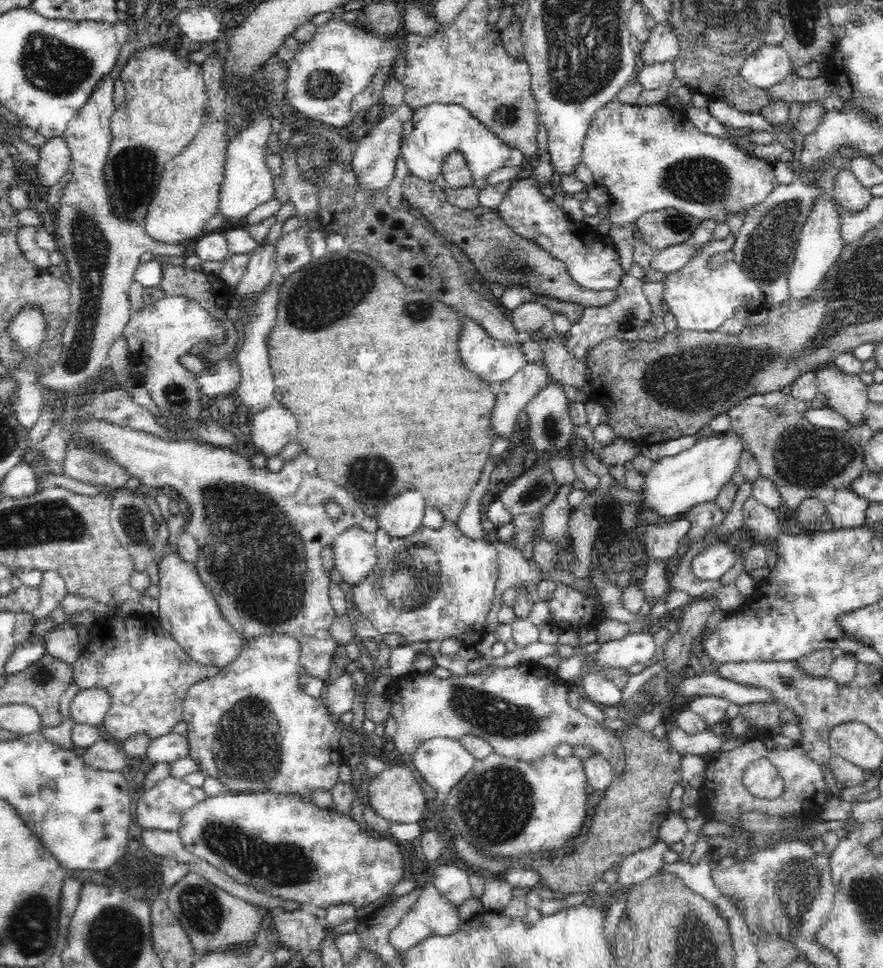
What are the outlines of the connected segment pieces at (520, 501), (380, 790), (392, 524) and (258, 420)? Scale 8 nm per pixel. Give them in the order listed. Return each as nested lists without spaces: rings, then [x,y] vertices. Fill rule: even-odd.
[[[540,461],[532,468],[529,468],[524,474],[515,478],[510,486],[502,490],[499,500],[512,517],[527,513],[540,515],[544,511],[544,508],[547,508],[553,502],[560,487],[561,485],[554,479],[550,467]]]
[[[402,759],[396,763],[386,765],[386,768],[375,776],[372,776],[368,784],[368,796],[365,798],[365,805],[373,808],[376,814],[388,822],[399,822],[400,824],[412,824],[418,822],[427,809],[426,795],[424,794],[421,782],[414,778],[414,772],[411,772]]]
[[[404,492],[382,506],[378,524],[390,537],[411,536],[423,526],[424,496],[420,492]]]
[[[272,402],[266,410],[251,420],[252,444],[268,458],[276,456],[284,446],[294,441],[297,419],[280,402]]]

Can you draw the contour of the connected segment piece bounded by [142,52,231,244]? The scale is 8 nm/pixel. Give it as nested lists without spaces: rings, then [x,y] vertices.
[[[216,52],[201,64],[204,75],[207,105],[202,126],[194,140],[182,154],[170,161],[161,172],[156,194],[144,216],[143,227],[148,236],[158,243],[178,244],[197,239],[203,234],[204,225],[218,214],[221,181],[224,180],[225,156],[230,144],[228,135],[228,96],[221,84],[223,68]]]

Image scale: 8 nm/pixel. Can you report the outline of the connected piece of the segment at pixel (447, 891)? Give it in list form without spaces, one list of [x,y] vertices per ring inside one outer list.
[[[439,865],[431,868],[434,887],[440,895],[446,897],[454,906],[460,906],[465,900],[472,897],[468,871],[454,865]]]

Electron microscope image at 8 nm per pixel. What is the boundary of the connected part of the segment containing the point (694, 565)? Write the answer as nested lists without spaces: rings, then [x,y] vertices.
[[[720,540],[718,544],[712,544],[704,552],[696,554],[690,562],[692,574],[702,581],[719,580],[736,564],[736,554],[732,548]]]

